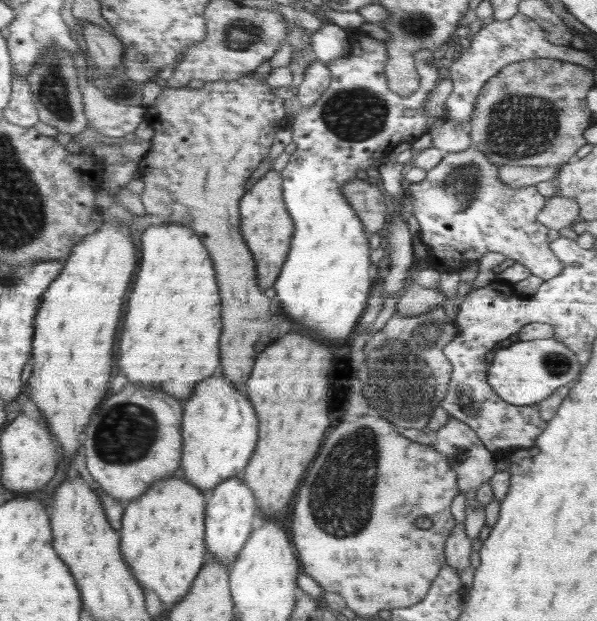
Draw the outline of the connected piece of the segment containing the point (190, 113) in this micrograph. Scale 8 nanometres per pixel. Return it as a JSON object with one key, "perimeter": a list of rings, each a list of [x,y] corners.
{"perimeter":[[[249,72],[241,75],[239,78],[235,78],[235,80],[221,80],[215,83],[207,82],[202,88],[197,90],[188,86],[175,88],[168,85],[163,87],[161,94],[159,94],[153,104],[147,106],[145,109],[144,120],[153,128],[154,136],[150,140],[151,148],[145,154],[143,160],[138,164],[138,172],[140,173],[139,179],[143,181],[143,184],[145,185],[143,193],[140,194],[140,200],[144,205],[146,214],[151,215],[151,217],[157,216],[157,218],[163,221],[162,224],[181,224],[181,226],[191,228],[191,230],[199,236],[201,242],[203,242],[203,246],[207,248],[207,252],[209,253],[209,256],[211,256],[211,262],[213,262],[213,268],[215,268],[216,284],[219,288],[219,294],[221,294],[221,322],[223,324],[221,342],[219,342],[219,350],[221,350],[221,368],[223,368],[221,374],[223,374],[229,382],[233,382],[235,386],[239,386],[239,384],[243,384],[243,382],[249,378],[249,374],[251,374],[251,370],[253,370],[253,364],[255,364],[255,358],[257,358],[271,342],[279,340],[279,336],[283,338],[285,334],[289,334],[287,330],[293,330],[293,328],[295,328],[295,324],[291,324],[289,318],[285,318],[283,312],[281,312],[279,316],[273,314],[273,306],[279,308],[279,304],[275,299],[267,297],[264,291],[256,284],[257,270],[255,268],[255,260],[253,260],[253,254],[251,254],[251,250],[247,248],[247,244],[245,244],[245,240],[243,240],[243,234],[241,234],[241,218],[239,215],[239,204],[241,197],[246,192],[245,185],[247,184],[249,177],[259,167],[259,164],[268,157],[275,134],[283,128],[280,122],[285,118],[285,114],[287,114],[284,100],[282,98],[277,98],[277,96],[271,92],[271,87],[267,84],[265,78],[256,79],[253,72]]]}

